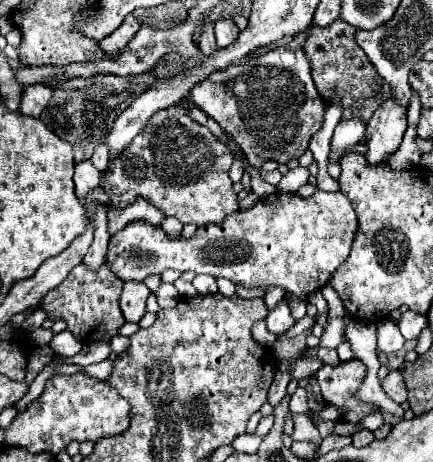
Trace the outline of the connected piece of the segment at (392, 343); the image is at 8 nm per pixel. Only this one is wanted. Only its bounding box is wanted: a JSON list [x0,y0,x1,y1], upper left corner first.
[376,319,404,353]

